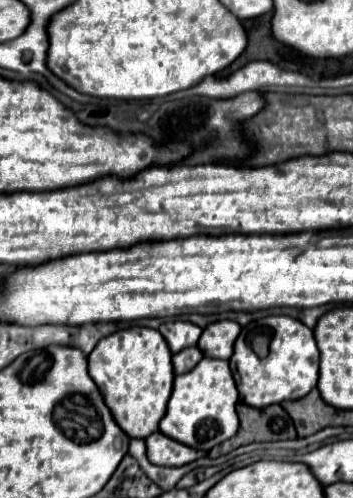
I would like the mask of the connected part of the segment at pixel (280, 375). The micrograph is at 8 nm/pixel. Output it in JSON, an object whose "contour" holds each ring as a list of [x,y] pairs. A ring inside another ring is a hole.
{"contour":[[[269,315],[241,329],[229,363],[241,401],[263,409],[287,399],[301,399],[317,385],[319,349],[313,331],[301,321],[285,315]]]}

